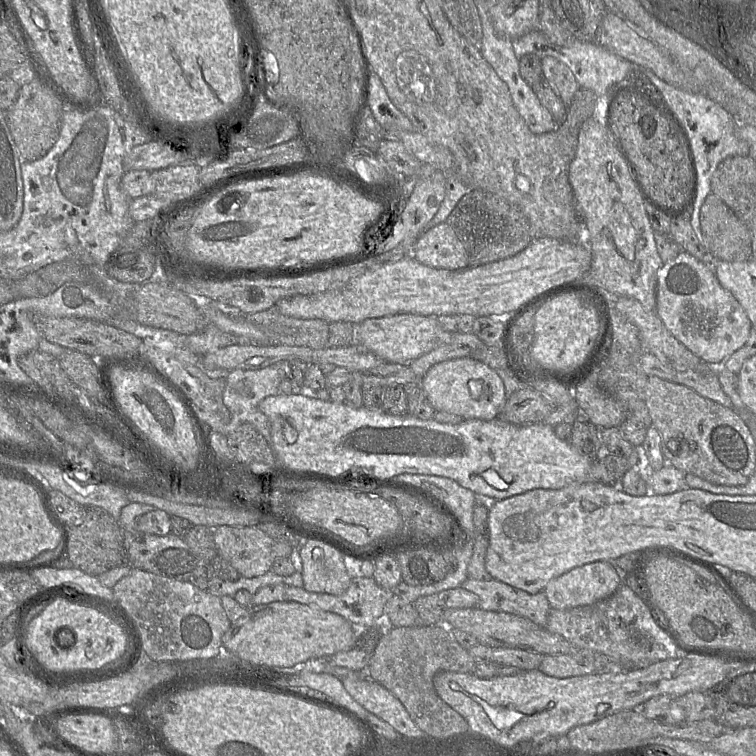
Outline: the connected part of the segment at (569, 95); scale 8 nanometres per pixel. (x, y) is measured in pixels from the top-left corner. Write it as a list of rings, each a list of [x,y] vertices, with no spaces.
[[[551,56],[541,59],[543,78],[550,83],[563,104],[568,108],[579,86],[572,71]]]

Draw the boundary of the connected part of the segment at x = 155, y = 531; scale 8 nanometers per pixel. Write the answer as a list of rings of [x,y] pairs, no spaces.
[[[129,503],[122,508],[118,523],[123,531],[137,531],[158,536],[171,533],[170,516],[153,506]]]

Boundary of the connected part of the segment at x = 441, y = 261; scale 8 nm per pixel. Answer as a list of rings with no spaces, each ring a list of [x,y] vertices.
[[[447,222],[423,231],[414,245],[412,256],[421,264],[437,269],[469,267],[465,247]]]

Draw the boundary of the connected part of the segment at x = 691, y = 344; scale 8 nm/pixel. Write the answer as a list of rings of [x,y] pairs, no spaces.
[[[681,252],[674,259],[664,263],[658,271],[655,314],[678,342],[712,367],[721,366],[726,358],[741,348],[753,328],[741,305],[720,285],[715,273],[687,252]]]

